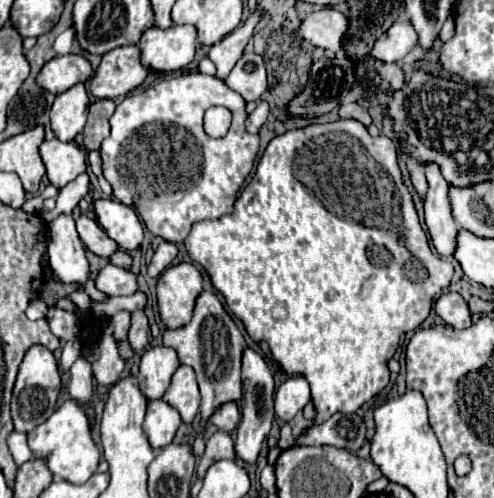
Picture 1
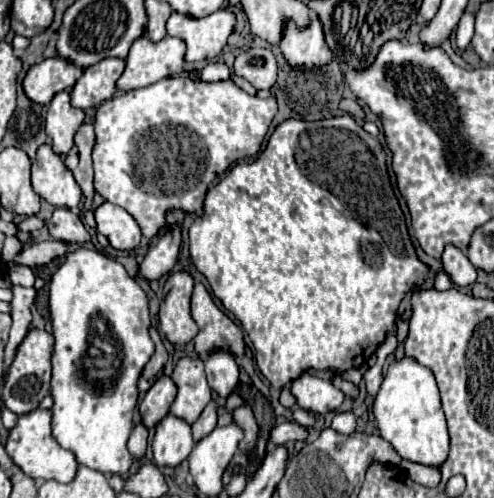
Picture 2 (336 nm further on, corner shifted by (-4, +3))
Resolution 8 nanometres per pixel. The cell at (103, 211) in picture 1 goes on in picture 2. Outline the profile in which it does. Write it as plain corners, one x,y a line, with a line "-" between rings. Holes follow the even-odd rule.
103,202
95,210
95,222
97,222
97,232
107,236
109,244
115,250
133,250
141,242
141,230
133,216
125,212
121,206

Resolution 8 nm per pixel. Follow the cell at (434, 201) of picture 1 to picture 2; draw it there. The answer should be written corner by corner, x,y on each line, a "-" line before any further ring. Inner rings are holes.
447,246
443,252
443,268
449,274
451,282
457,286
469,286
475,282
477,278
477,270
475,266
469,262
467,254
455,246

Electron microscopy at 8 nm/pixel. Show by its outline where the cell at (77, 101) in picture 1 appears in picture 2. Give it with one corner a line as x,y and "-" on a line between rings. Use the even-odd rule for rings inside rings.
67,90
57,94
57,98
53,98
45,118
45,132
51,138
55,154
65,156
71,150
73,136
83,124
83,118
85,118
83,110
71,106

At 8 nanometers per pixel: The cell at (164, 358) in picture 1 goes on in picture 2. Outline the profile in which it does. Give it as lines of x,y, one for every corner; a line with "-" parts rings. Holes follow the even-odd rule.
161,376
151,386
151,390
145,394
143,402
139,404
139,412
141,412
143,424
147,428
157,426
169,414
169,408
175,400
175,392
177,392
177,388
175,388
173,380
167,376

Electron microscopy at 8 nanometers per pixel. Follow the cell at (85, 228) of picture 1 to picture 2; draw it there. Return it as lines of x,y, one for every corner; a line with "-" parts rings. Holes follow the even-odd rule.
55,208
51,220
47,222
49,234
55,240
69,242
69,244
85,244
91,240
87,228
83,226
81,218
71,212
69,208

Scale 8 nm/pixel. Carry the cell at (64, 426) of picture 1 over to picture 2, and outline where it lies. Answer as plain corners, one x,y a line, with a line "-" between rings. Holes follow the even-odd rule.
33,410
17,418
17,424
9,430
9,438
5,442
5,452
11,460
33,480
57,480
57,482
71,482
77,472
77,460
69,450
63,450
57,440
51,436
51,422
49,410

